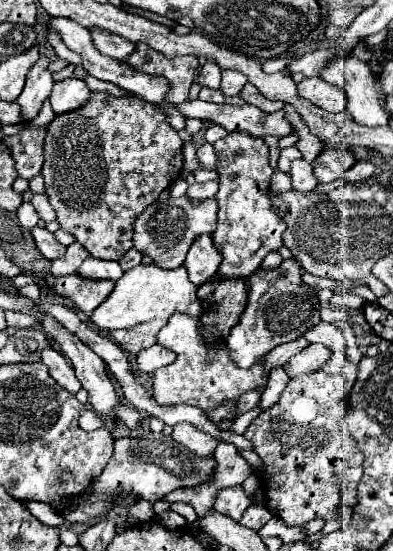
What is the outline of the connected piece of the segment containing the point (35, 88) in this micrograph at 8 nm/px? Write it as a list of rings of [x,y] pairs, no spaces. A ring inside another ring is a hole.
[[[41,56],[39,62],[31,68],[27,82],[23,86],[23,92],[17,98],[17,104],[21,106],[21,124],[31,122],[39,114],[45,98],[49,98],[51,94],[53,82],[51,82],[51,72],[47,70],[47,64],[49,60]]]

